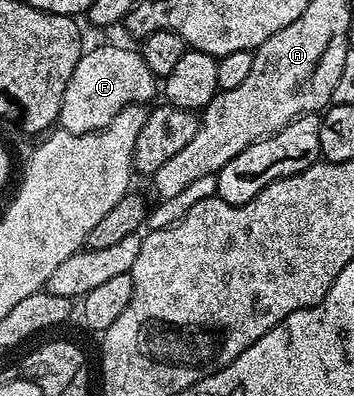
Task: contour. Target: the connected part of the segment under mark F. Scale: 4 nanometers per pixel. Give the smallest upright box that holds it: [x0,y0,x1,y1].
[58,45,157,133]

